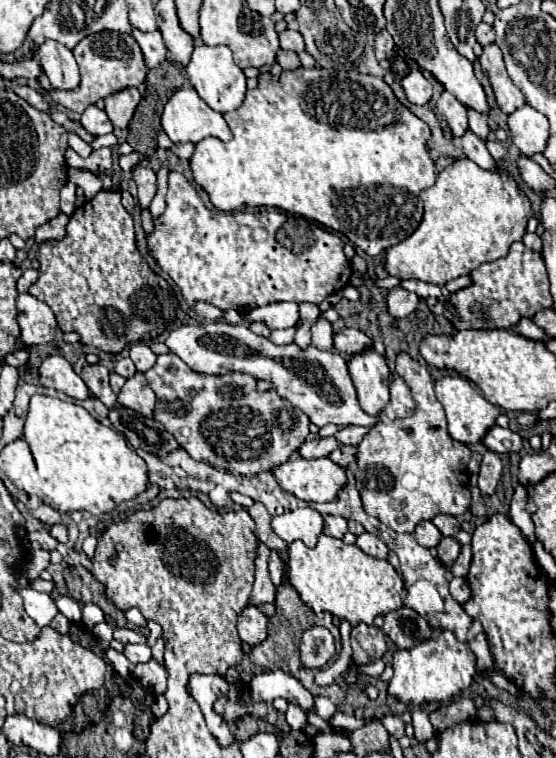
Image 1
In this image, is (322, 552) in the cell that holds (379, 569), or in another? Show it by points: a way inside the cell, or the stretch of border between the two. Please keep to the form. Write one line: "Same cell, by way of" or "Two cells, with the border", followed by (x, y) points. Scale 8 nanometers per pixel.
Same cell, by way of (345, 564), (322, 556)

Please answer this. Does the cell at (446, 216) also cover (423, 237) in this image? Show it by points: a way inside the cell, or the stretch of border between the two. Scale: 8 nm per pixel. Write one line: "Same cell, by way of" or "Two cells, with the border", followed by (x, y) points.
Same cell, by way of (432, 226)

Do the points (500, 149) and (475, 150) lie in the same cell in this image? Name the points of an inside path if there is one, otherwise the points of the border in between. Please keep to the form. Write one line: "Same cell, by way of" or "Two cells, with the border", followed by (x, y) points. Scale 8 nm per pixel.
Two cells, with the border (485, 141), (485, 145), (488, 149), (488, 152), (490, 152), (492, 158), (494, 158), (494, 160), (497, 163)

